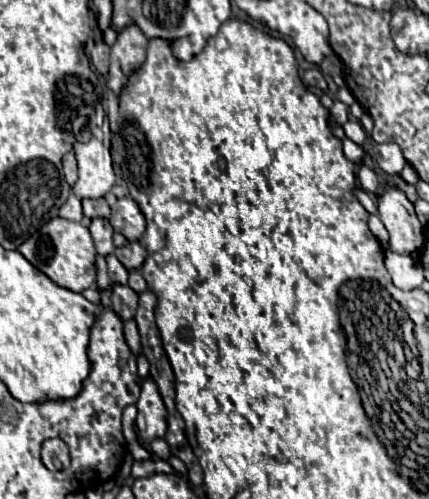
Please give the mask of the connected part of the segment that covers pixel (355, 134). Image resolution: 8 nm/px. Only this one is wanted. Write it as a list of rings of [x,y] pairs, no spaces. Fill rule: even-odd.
[[[357,120],[345,122],[345,124],[343,124],[343,130],[345,130],[347,138],[351,138],[355,144],[363,144],[363,140],[365,140],[365,130],[363,130],[363,126],[361,126]]]

